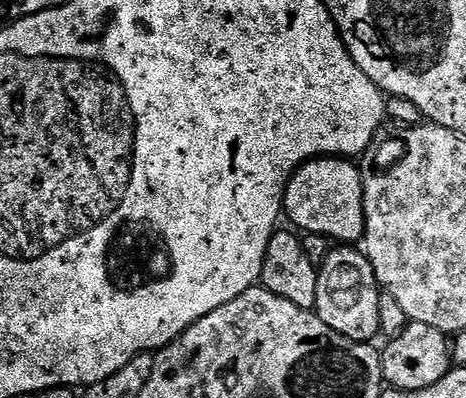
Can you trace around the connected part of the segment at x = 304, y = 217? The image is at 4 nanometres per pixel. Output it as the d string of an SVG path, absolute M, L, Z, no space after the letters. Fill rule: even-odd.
M319 157L315 161L306 161L294 173L285 186L285 204L283 213L290 217L302 234L318 233L333 243L357 243L365 236L365 208L363 207L363 173L357 170L352 160L344 157Z

